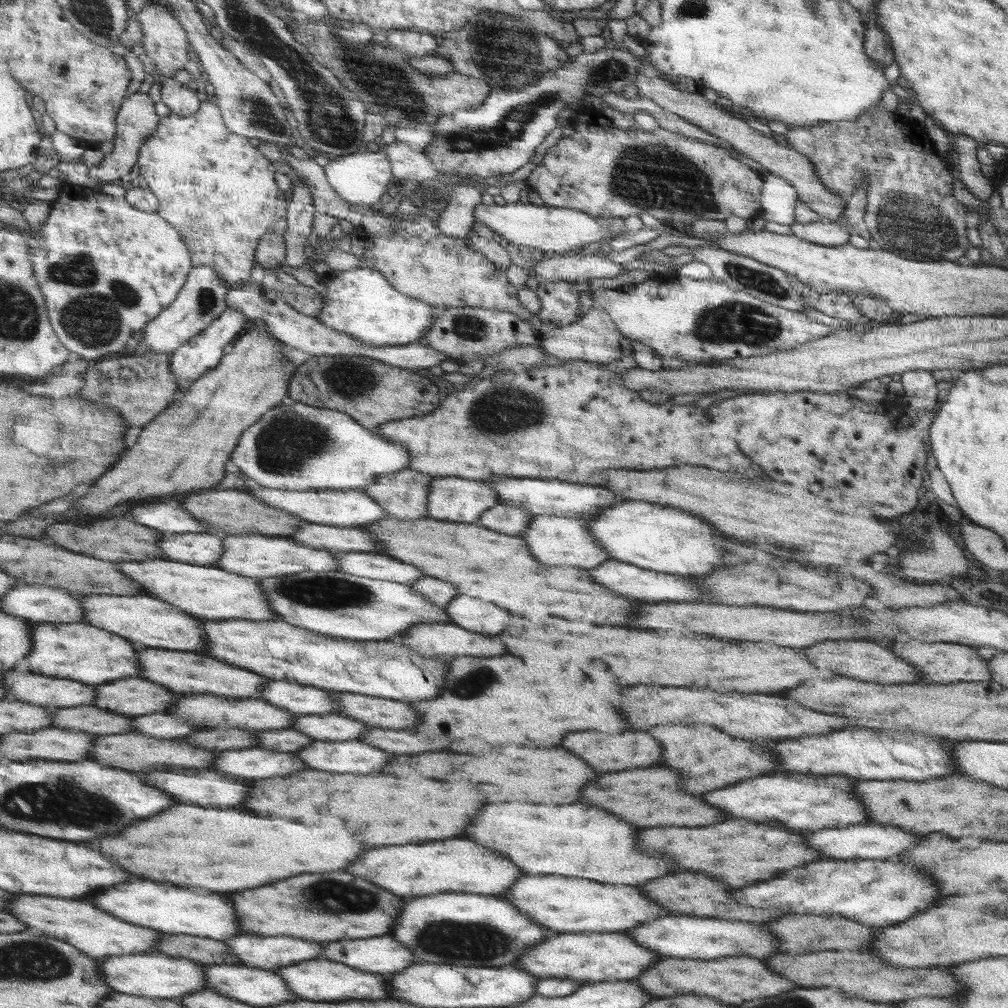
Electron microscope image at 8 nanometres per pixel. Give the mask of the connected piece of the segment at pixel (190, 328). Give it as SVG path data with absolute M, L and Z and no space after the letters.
M202 265L194 267L190 278L176 301L174 301L157 319L146 326L143 331L137 354L144 353L176 353L180 347L189 343L195 336L204 332L212 323L215 323L229 307L228 296L234 289L230 281L224 279L224 275L218 267Z

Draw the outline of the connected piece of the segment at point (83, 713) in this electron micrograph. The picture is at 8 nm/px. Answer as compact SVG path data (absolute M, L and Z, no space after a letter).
M98 705L82 706L82 708L62 708L56 710L54 722L63 729L92 734L126 734L134 732L134 718L124 716L122 713L109 711Z

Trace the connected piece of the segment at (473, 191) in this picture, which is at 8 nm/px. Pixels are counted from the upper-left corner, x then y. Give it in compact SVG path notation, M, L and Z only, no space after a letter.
M449 186L450 200L438 219L438 229L446 235L465 237L473 226L474 208L482 202L479 186Z

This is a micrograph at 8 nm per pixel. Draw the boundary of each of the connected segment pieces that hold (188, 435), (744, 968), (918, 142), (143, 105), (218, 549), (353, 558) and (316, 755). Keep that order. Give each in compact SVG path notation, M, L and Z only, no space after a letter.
M254 325L244 335L239 335L233 345L233 351L224 356L222 363L210 373L206 373L202 379L194 382L172 407L161 412L152 424L148 424L136 448L132 448L126 454L126 458L112 472L108 472L108 476L104 476L88 496L76 502L76 508L82 514L96 516L96 514L106 514L108 510L114 510L124 502L184 494L190 492L190 488L192 490L212 488L226 478L228 474L226 464L228 460L232 460L234 448L238 445L238 440L241 440L241 435L257 423L262 414L282 402L282 398L286 396L286 380L290 382L290 372L292 372L290 370L292 366L284 362L286 360L282 350L284 344L274 336L270 336L266 326Z
M730 956L726 960L678 960L678 958L664 957L661 962L662 964L644 970L638 978L634 978L640 981L640 987L646 989L647 994L651 994L653 999L680 994L704 994L704 996L718 996L718 1000L726 1000L722 1003L742 1004L746 1003L746 1000L782 995L782 992L799 988L796 981L778 975L760 959Z
M873 107L868 108L868 112L855 120L790 128L780 140L799 153L804 153L814 163L821 182L826 184L830 191L842 195L846 202L850 200L852 190L856 189L863 177L866 177L868 185L864 221L871 234L874 248L916 261L958 262L965 256L968 240L966 240L964 216L968 210L954 197L952 174L948 166L944 172L944 159L936 156L932 140L923 124L912 119L902 120L897 114Z
M136 92L126 100L125 106L118 114L118 139L116 139L115 147L112 153L105 155L101 164L92 167L90 177L98 184L120 182L124 176L128 176L132 172L132 168L136 166L141 157L141 151L150 139L155 136L164 118L156 112L156 102L152 100L148 93Z
M184 533L162 538L166 558L198 565L217 565L224 556L225 538L212 533Z
M348 551L336 553L336 559L338 559L338 570L356 576L407 585L425 577L420 567L382 552Z
M314 741L312 746L304 746L297 751L298 757L306 760L307 768L326 770L344 774L344 772L358 772L370 774L380 772L384 766L390 764L394 754L388 754L381 748L370 746L364 741Z

